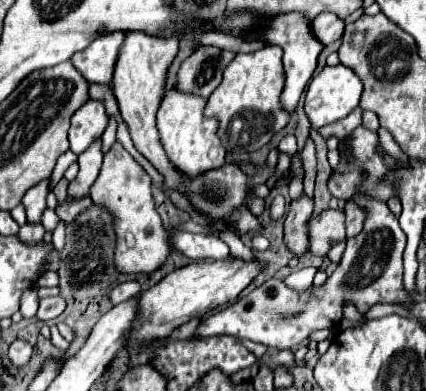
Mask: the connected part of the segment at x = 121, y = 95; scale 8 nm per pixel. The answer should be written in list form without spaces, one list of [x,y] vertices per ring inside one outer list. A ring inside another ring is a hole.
[[[123,32],[123,36],[125,38],[119,48],[119,56],[117,56],[115,72],[113,72],[113,94],[117,98],[119,112],[129,128],[135,148],[165,176],[167,186],[173,186],[179,190],[183,184],[183,178],[167,162],[159,136],[157,136],[157,128],[155,128],[155,112],[163,100],[165,74],[177,54],[177,40],[159,40],[159,36],[147,36],[145,32]]]

